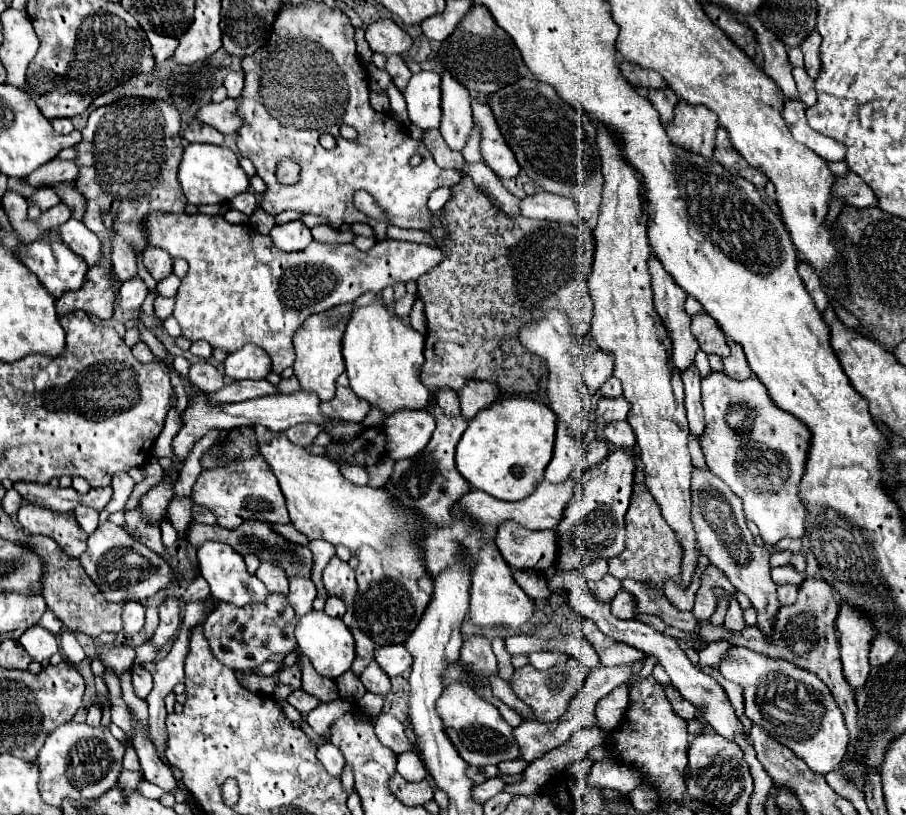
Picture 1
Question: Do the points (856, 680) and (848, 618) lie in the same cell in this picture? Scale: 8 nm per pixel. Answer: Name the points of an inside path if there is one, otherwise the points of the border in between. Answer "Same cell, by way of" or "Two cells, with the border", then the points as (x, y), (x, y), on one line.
Same cell, by way of (855, 648)

